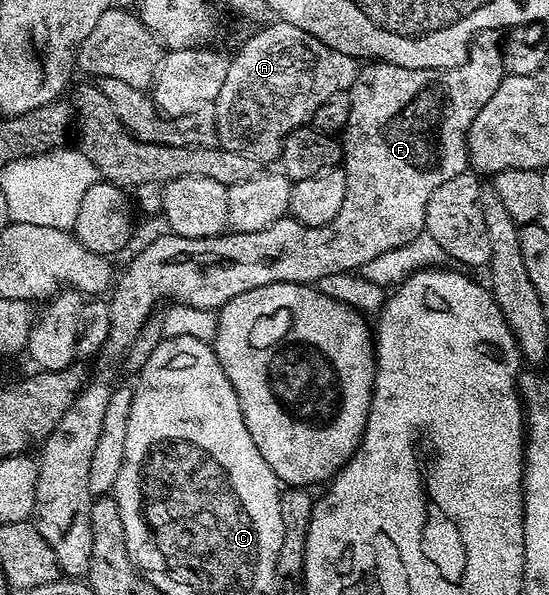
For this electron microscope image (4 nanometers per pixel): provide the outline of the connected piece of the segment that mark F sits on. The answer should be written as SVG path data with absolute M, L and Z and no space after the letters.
M483 30L473 38L466 60L449 70L402 68L379 60L369 61L359 67L356 82L350 89L350 120L342 131L342 169L346 176L346 200L342 200L342 208L338 208L338 216L334 216L330 224L307 226L291 216L285 216L258 232L245 234L225 232L214 238L187 238L164 232L161 238L142 247L121 274L119 271L110 290L112 298L107 299L110 308L110 334L94 356L96 370L94 366L88 385L76 397L74 404L66 408L66 416L58 420L58 428L54 428L54 432L50 432L50 436L44 439L39 447L40 456L38 455L36 463L36 499L32 505L31 517L38 532L42 532L46 544L54 548L54 556L58 556L58 564L65 575L84 576L88 573L92 551L90 508L94 501L90 490L90 460L93 459L94 448L98 448L98 436L102 436L106 408L117 385L116 369L122 366L129 348L136 342L136 337L144 333L146 320L153 317L155 310L152 309L163 298L169 298L167 301L172 304L219 311L234 296L242 296L242 292L250 292L266 284L315 284L322 276L359 271L370 264L374 256L382 256L382 252L390 252L390 248L410 244L414 236L425 233L426 204L430 204L430 196L434 196L434 191L441 184L446 184L446 180L454 180L454 176L469 169L470 124L474 124L474 116L478 116L478 112L486 108L490 96L498 92L498 84L506 76L502 64L503 47L501 31Z

